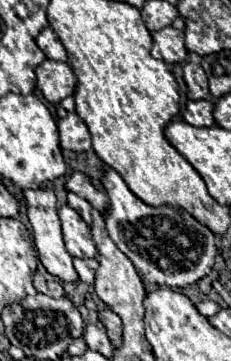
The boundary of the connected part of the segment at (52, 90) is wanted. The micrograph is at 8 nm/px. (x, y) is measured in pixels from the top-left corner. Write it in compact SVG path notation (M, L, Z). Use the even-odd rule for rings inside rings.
M46 59L42 65L36 67L38 89L42 91L44 99L58 105L64 97L74 95L76 91L76 75L68 63Z

